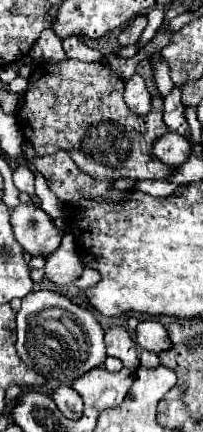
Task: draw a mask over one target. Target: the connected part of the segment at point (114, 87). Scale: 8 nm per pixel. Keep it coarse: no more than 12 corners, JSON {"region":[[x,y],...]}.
{"region":[[42,61],[16,119],[96,181],[168,179],[102,61]]}

